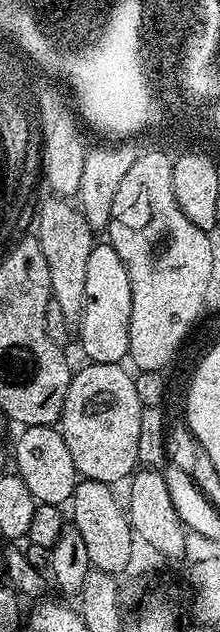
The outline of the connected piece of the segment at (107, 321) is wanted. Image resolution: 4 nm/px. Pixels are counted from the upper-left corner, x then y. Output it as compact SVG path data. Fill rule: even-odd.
M97 244L89 252L89 268L85 272L85 296L87 303L78 327L84 352L91 362L122 363L129 354L131 285L121 256L117 256L110 244Z

